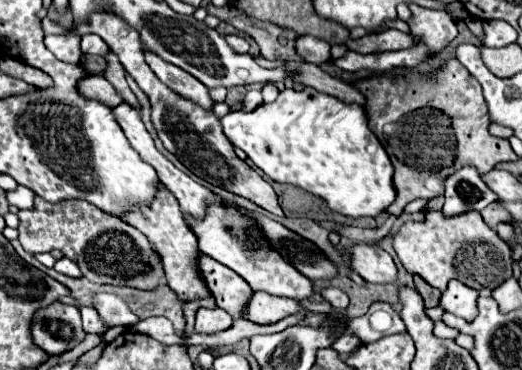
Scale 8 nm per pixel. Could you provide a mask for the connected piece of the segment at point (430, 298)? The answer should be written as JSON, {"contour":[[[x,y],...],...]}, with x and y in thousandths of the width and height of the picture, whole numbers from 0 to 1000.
{"contour":[[[795,746],[795,778],[803,784],[803,795],[810,800],[814,811],[814,832],[830,832],[841,822],[841,800],[845,789],[837,778],[826,778],[818,762],[810,762],[807,746]]]}

